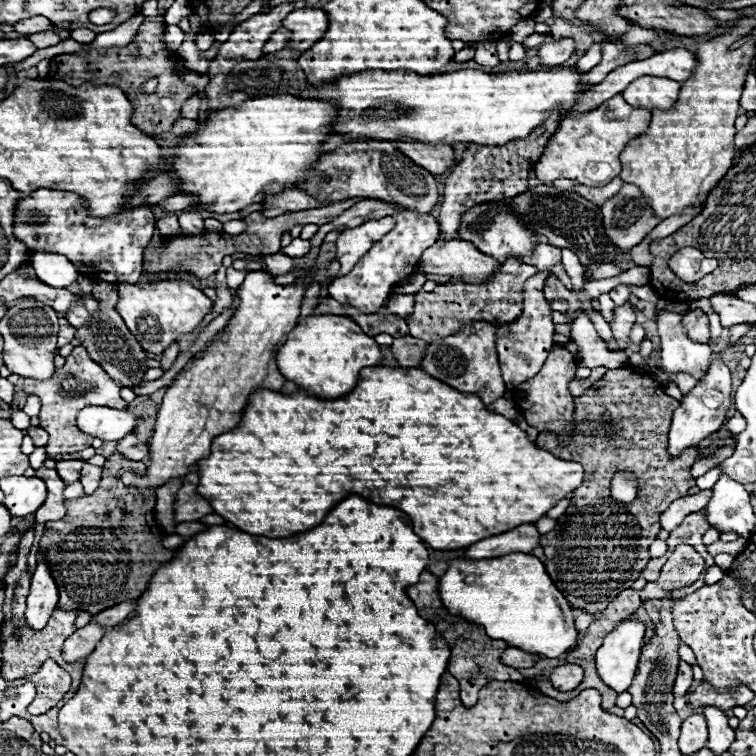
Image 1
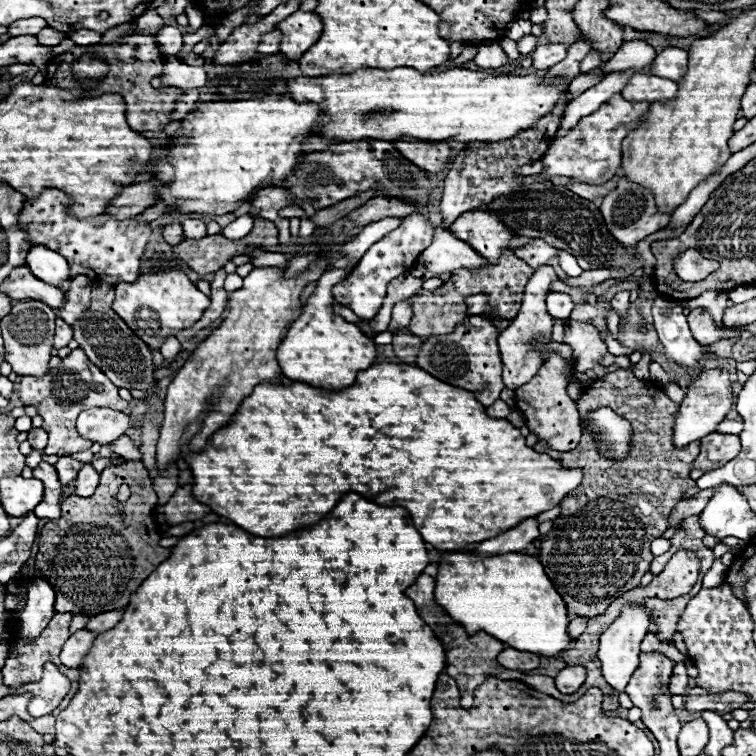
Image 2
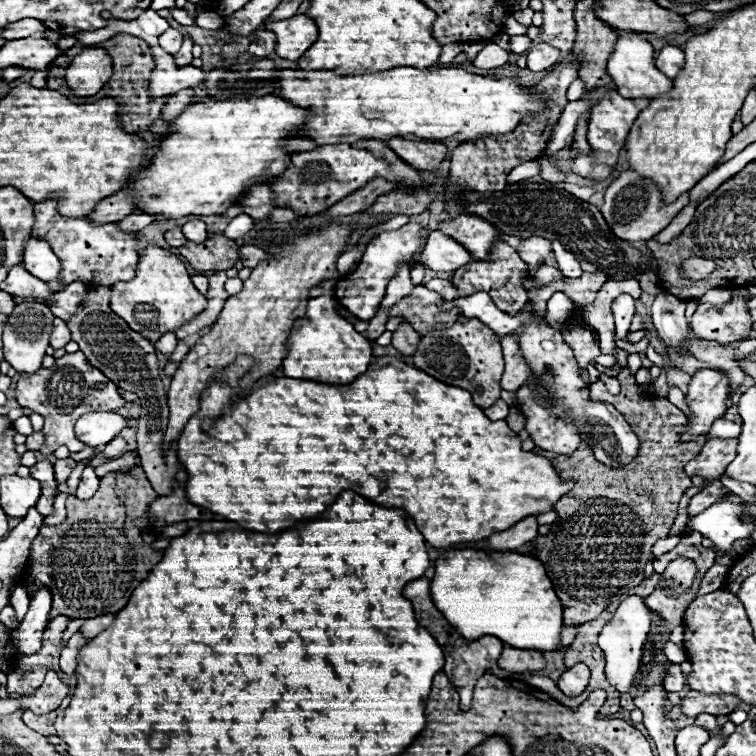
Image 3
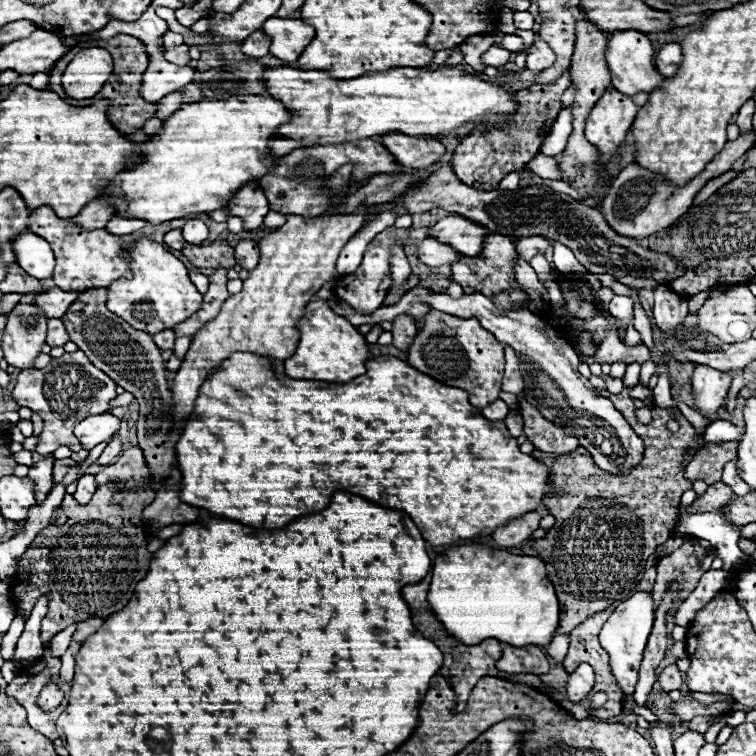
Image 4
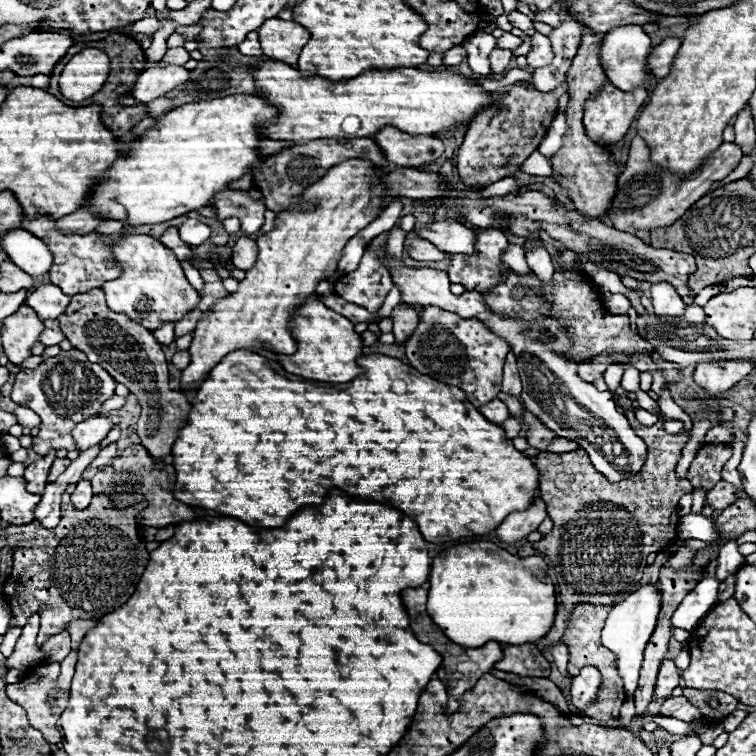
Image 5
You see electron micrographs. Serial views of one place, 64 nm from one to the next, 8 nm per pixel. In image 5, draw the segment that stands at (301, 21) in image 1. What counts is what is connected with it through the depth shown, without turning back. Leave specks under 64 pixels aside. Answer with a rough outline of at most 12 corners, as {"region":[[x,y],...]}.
{"region":[[266,20],[264,54],[296,64],[310,32],[294,20]]}

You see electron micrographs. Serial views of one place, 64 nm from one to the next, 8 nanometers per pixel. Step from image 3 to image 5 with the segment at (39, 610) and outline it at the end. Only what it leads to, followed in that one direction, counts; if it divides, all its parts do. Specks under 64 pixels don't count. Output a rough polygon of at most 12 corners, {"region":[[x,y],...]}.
{"region":[[40,612],[28,618],[6,668],[40,664]]}

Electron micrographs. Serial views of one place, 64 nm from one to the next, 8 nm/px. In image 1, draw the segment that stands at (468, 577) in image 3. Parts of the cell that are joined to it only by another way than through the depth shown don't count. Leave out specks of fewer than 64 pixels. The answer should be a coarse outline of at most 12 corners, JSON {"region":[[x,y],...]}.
{"region":[[450,560],[440,598],[488,636],[558,658],[578,640],[544,564]]}

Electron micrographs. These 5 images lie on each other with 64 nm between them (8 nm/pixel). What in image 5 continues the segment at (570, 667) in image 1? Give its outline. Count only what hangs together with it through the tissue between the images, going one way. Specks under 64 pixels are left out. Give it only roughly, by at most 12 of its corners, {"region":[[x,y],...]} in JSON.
{"region":[[584,666],[572,678],[572,704],[596,702],[600,672]]}

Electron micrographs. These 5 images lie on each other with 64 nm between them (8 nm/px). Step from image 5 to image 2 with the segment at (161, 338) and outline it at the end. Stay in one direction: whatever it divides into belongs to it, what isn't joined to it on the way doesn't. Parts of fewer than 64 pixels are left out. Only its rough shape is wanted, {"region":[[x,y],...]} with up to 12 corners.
{"region":[[172,336],[160,352],[166,360],[178,356],[182,344]]}

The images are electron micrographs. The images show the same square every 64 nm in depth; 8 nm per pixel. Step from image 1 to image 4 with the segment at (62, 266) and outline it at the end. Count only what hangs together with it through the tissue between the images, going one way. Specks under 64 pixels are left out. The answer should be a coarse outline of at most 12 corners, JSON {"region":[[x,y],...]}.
{"region":[[32,232],[14,240],[20,268],[44,280],[54,274],[52,248]]}

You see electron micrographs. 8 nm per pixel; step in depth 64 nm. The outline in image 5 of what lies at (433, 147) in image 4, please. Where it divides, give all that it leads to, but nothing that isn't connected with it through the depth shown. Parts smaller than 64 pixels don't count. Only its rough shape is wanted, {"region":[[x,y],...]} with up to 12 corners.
{"region":[[382,128],[374,138],[394,166],[418,168],[444,154],[434,136]]}

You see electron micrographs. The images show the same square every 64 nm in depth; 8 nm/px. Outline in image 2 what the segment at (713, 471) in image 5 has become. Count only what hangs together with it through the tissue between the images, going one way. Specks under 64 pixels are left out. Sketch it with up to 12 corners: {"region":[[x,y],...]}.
{"region":[[738,436],[700,440],[694,468],[716,470],[740,450]]}

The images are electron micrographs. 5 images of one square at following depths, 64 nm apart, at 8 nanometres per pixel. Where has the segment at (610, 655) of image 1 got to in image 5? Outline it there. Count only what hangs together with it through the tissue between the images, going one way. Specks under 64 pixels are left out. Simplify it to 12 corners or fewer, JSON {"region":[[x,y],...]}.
{"region":[[642,586],[616,604],[602,644],[628,696],[656,628],[660,592]]}

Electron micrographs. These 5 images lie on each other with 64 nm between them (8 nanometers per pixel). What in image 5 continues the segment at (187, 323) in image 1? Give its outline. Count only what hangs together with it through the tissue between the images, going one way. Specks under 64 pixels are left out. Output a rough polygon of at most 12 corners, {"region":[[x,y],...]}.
{"region":[[130,234],[110,310],[154,332],[200,302],[174,252]]}

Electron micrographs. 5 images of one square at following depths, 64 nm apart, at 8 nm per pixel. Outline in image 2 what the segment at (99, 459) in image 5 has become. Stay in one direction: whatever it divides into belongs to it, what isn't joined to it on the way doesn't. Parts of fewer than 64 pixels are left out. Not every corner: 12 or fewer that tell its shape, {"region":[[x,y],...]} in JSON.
{"region":[[128,436],[112,442],[112,452],[124,460],[140,460],[140,450]]}

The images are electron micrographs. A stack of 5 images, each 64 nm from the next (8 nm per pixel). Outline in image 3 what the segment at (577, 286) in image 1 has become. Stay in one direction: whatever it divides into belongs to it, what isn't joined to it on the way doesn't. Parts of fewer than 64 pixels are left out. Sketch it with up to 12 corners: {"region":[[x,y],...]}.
{"region":[[552,244],[558,268],[568,278],[582,276],[578,260],[560,244]]}

